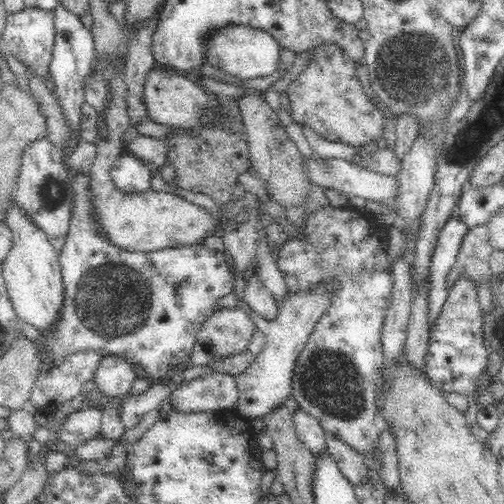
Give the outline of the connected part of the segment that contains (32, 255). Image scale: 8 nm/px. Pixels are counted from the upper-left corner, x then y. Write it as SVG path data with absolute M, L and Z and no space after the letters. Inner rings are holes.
M13 199L1 222L10 228L13 236L10 254L3 263L3 279L13 302L13 309L20 322L28 322L46 335L53 330L60 318L62 300L65 299L59 254L55 252L47 234L27 218Z

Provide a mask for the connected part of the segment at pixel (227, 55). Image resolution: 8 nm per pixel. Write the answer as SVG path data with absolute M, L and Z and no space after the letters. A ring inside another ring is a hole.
M246 25L226 26L209 36L206 62L238 79L273 78L280 54L278 42L268 32Z

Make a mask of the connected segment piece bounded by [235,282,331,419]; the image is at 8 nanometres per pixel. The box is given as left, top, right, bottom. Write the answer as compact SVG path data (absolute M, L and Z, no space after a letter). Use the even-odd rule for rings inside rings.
M322 282L316 290L286 293L275 319L266 320L258 316L244 300L239 300L238 307L248 314L255 328L267 336L267 341L251 365L242 373L235 376L239 392L236 411L249 419L261 419L268 415L278 404L291 394L293 370L307 343L308 337L314 330L319 317L326 312L328 301L331 300L331 287Z

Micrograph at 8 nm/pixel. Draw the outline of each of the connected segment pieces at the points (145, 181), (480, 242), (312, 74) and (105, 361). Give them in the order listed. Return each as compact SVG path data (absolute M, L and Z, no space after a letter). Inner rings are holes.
M120 155L111 168L111 179L120 191L140 194L149 189L150 175L155 171L136 155Z
M487 225L469 229L465 238L462 239L457 260L446 276L446 284L448 284L446 291L449 292L455 281L462 276L466 276L473 281L474 288L488 284L493 276L489 259L494 251Z
M322 44L310 50L312 58L300 75L284 91L292 105L292 119L306 124L322 138L362 147L383 137L383 112L364 95L356 77L356 62L336 44Z
M106 355L102 357L92 374L96 389L107 399L125 396L134 382L136 365L124 358Z

